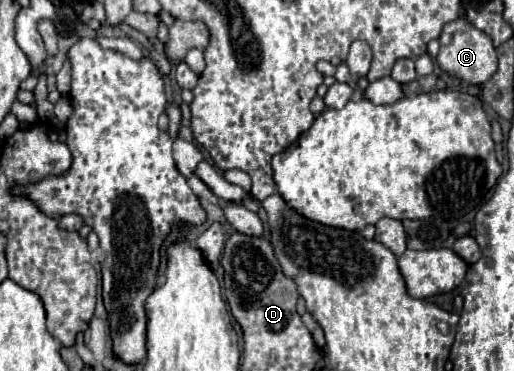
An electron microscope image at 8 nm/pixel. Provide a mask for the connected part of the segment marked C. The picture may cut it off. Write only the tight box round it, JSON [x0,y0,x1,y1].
[437,18,497,84]

